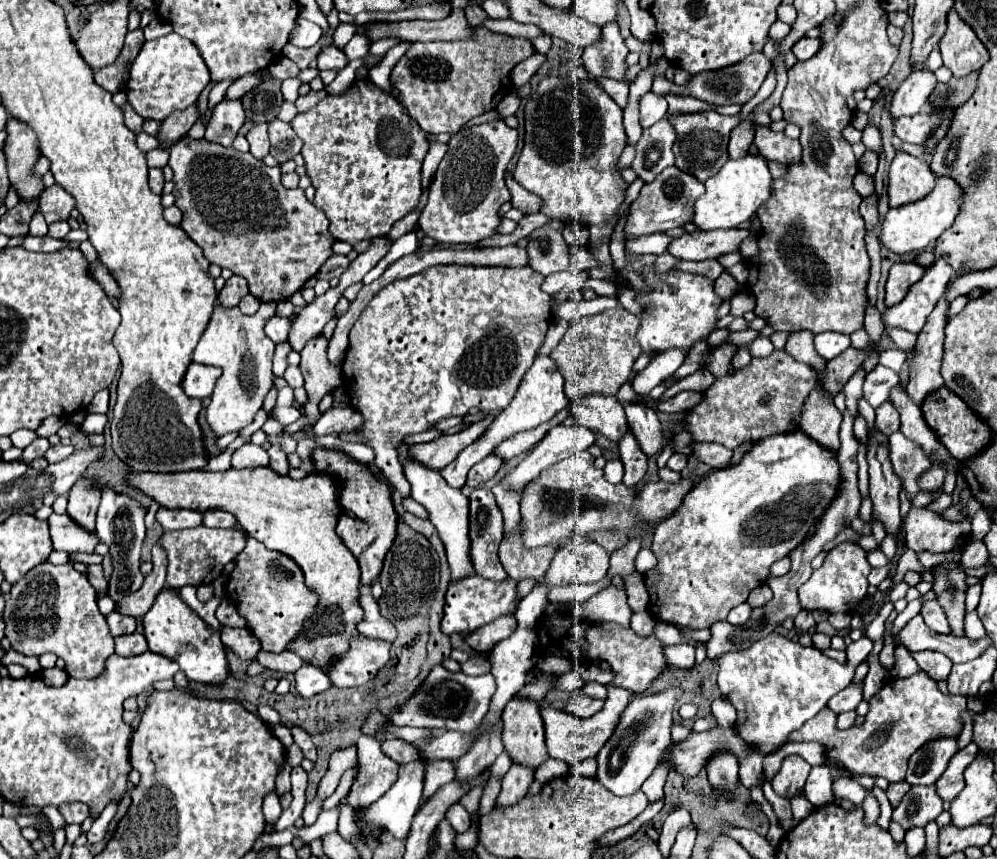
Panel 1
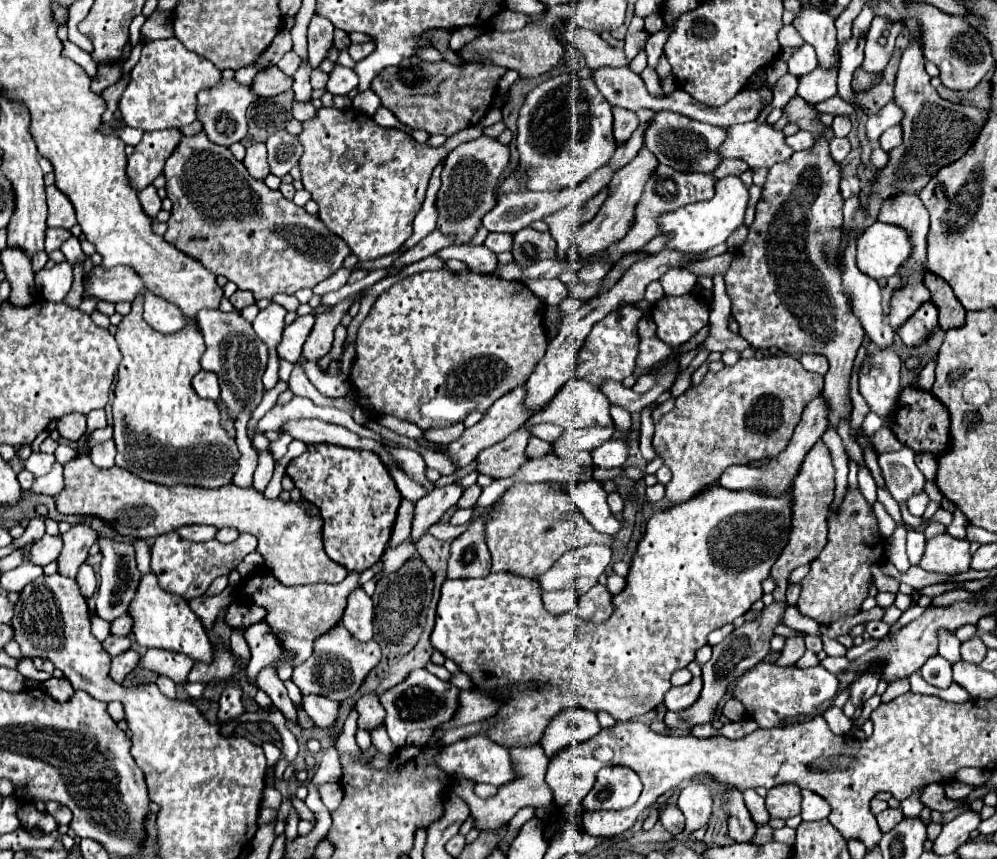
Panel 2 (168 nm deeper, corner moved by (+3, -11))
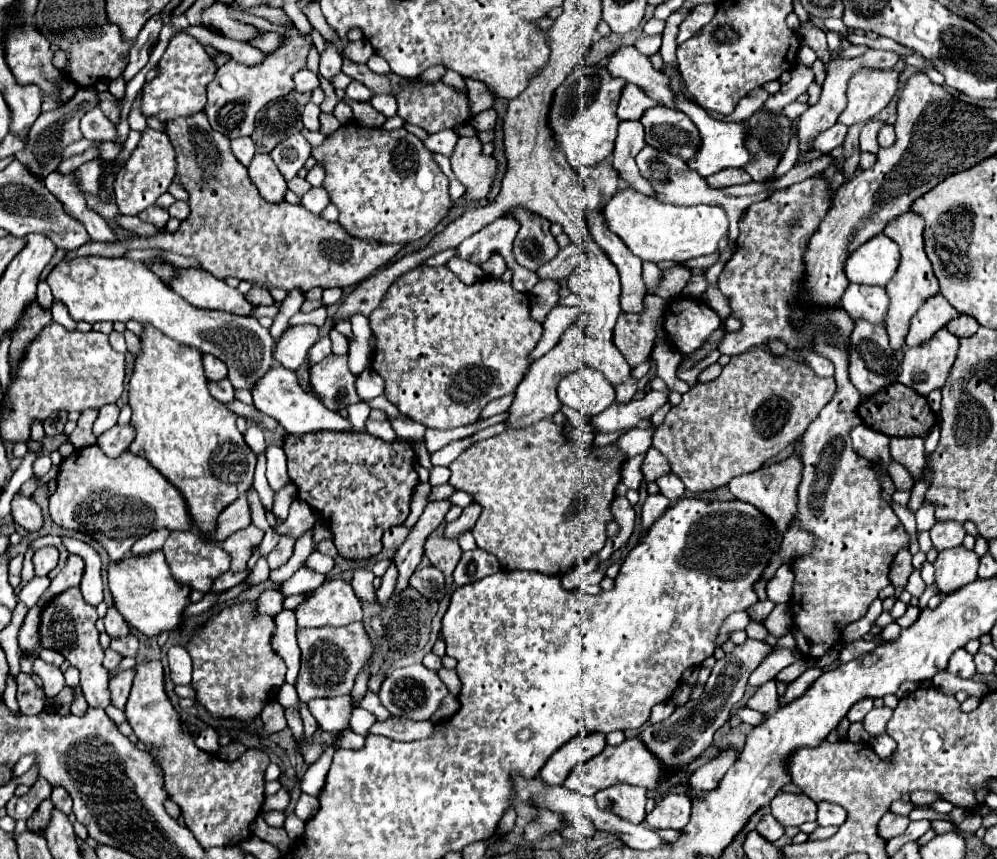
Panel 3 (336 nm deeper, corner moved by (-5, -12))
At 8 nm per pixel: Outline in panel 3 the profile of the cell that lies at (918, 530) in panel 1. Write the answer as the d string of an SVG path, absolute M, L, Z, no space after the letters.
M964 545L940 551L934 561L934 567L936 585L944 593L952 593L978 579L978 555L974 551L968 551Z

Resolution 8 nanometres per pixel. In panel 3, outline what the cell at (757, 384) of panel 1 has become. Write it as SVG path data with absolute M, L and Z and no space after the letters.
M750 349L734 355L722 373L708 383L696 383L682 403L672 407L666 421L654 431L654 447L670 461L672 471L682 479L688 491L704 493L728 485L730 479L760 469L766 461L776 457L784 447L798 441L808 425L818 417L822 407L836 391L834 377L818 377L814 371L796 359L776 357L764 349Z

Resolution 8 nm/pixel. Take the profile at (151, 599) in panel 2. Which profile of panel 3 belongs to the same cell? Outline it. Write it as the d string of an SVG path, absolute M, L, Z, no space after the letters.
M162 551L144 557L128 557L108 567L108 585L114 597L116 607L122 611L124 619L144 633L146 637L158 637L164 631L176 631L182 627L184 611L192 603L190 591L186 585L180 585L172 579L168 563Z

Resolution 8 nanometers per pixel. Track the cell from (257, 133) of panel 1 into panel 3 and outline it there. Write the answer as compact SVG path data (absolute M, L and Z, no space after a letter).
M254 155L250 167L248 167L250 179L258 187L260 195L268 201L282 201L286 193L286 181L280 175L278 167L272 163L270 155Z

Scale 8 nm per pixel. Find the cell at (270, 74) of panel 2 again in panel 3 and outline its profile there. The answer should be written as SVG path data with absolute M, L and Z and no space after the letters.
M308 69L298 71L298 73L294 75L294 89L296 89L296 91L312 91L312 89L318 87L318 85L320 85L318 75L312 73L312 71L308 71Z

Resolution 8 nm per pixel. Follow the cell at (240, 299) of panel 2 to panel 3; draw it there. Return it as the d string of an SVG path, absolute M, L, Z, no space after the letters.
M252 287L248 293L246 293L246 299L248 303L252 305L274 305L274 299L270 295L268 289L262 289L262 287Z

